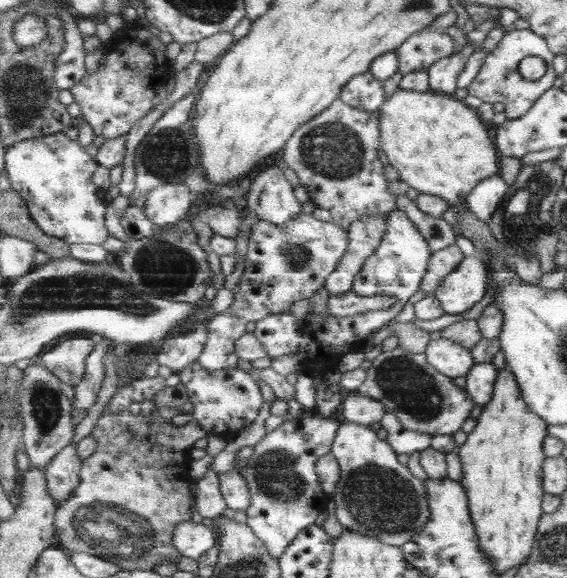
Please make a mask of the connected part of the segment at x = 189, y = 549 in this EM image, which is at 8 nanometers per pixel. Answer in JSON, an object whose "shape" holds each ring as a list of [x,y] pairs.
{"shape":[[[192,520],[181,523],[176,531],[176,546],[184,556],[195,560],[201,559],[207,551],[211,551],[220,541],[213,528]]]}

